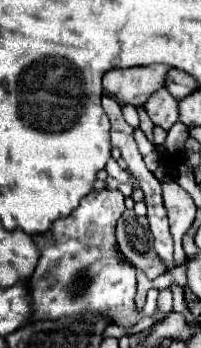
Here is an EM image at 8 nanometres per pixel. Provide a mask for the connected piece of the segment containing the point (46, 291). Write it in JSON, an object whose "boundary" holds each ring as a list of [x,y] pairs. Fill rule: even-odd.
{"boundary":[[[94,189],[88,193],[80,205],[74,209],[72,215],[66,219],[58,219],[52,229],[44,235],[38,235],[38,247],[42,251],[42,257],[38,261],[36,271],[30,277],[30,289],[32,289],[32,321],[38,319],[58,319],[68,317],[74,313],[102,313],[110,317],[120,327],[132,327],[142,315],[150,315],[156,311],[156,301],[146,301],[146,307],[142,313],[134,309],[134,295],[136,295],[136,275],[134,267],[130,263],[120,263],[116,253],[116,221],[124,213],[124,195],[120,191],[110,189]]]}

